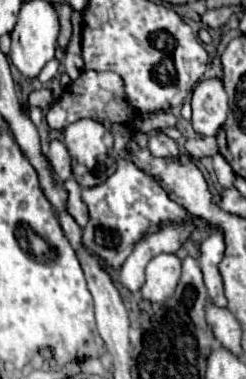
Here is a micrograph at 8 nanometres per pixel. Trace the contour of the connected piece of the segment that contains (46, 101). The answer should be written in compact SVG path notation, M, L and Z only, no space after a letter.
M42 88L42 90L34 90L34 92L28 94L28 102L26 102L26 106L28 106L28 108L40 108L40 110L44 112L44 110L48 110L48 108L52 106L52 102L54 102L52 92Z

